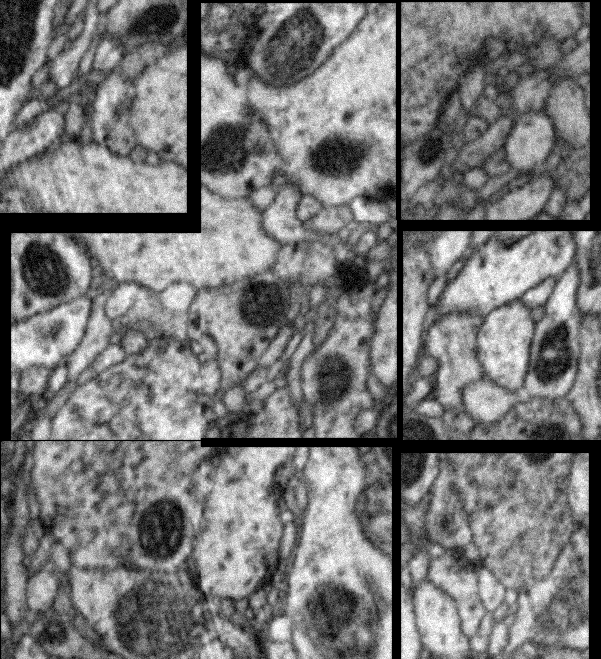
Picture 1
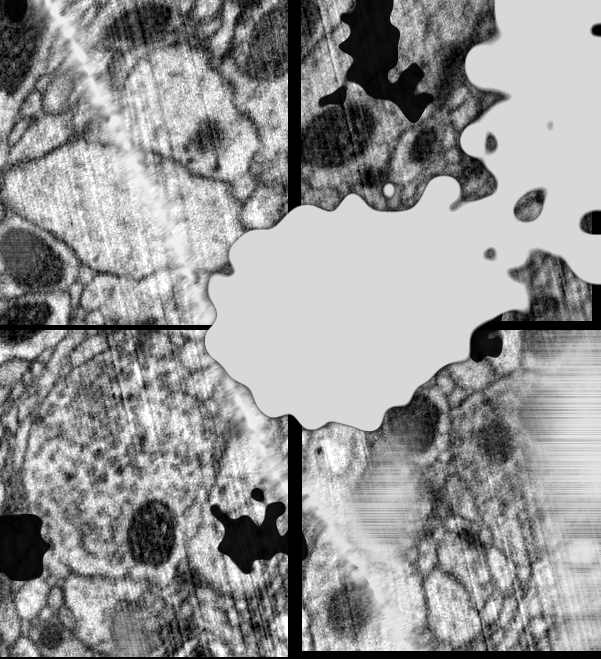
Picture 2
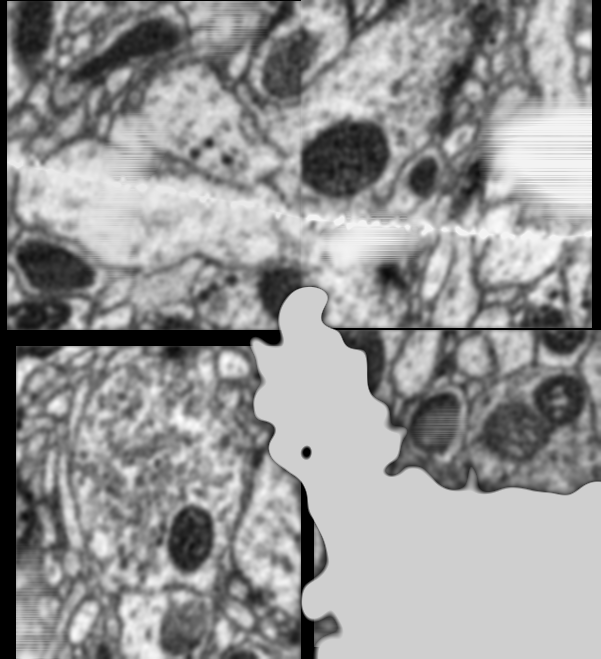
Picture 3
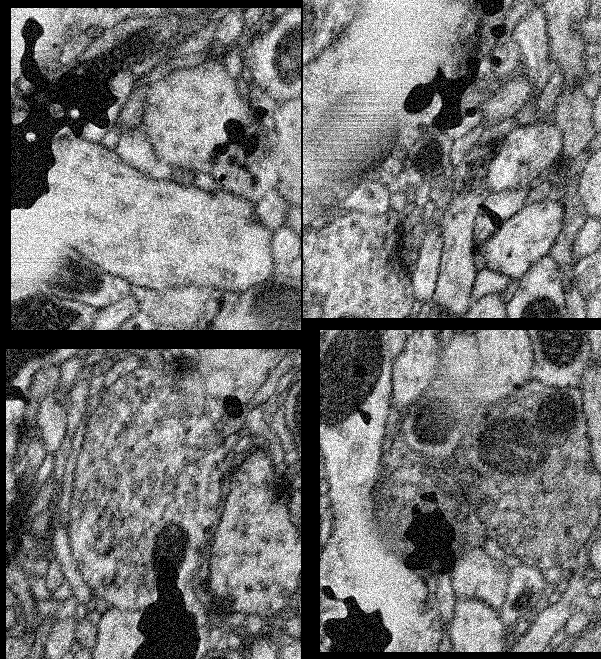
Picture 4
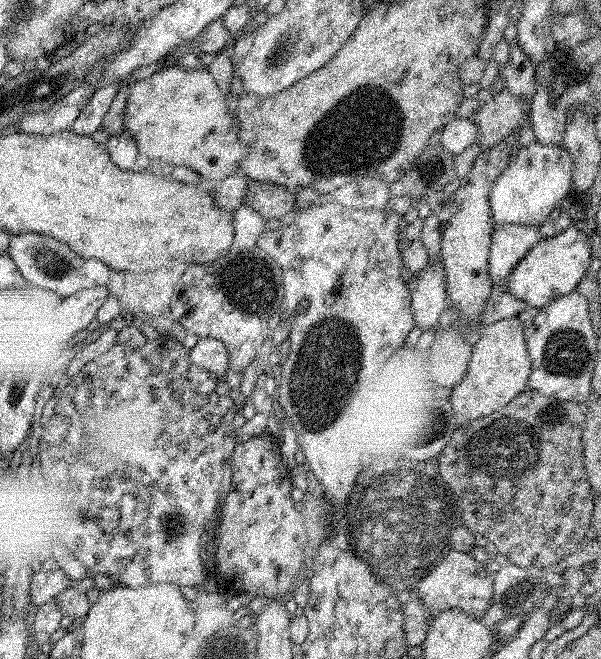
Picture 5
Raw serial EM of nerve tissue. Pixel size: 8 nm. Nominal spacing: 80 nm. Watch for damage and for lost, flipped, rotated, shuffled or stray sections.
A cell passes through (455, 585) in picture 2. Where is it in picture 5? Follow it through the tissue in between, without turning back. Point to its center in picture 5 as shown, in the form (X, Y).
(457, 645)

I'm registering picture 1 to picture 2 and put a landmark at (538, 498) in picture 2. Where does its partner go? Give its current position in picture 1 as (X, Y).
(529, 526)

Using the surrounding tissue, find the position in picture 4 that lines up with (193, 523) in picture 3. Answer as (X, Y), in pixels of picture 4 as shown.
(171, 538)

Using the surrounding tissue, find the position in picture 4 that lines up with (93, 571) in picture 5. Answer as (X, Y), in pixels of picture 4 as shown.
(102, 598)

